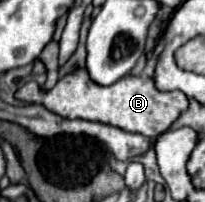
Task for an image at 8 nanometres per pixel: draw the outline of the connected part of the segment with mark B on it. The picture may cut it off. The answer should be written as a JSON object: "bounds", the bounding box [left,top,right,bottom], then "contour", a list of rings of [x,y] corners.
{"bounds":[17,69,189,137],"contour":[[[79,69],[75,73],[65,75],[57,81],[57,85],[51,91],[43,91],[37,83],[25,83],[19,87],[17,99],[29,101],[29,103],[43,103],[53,113],[67,117],[67,119],[87,119],[87,121],[99,121],[113,127],[119,127],[129,133],[141,133],[145,137],[159,137],[165,133],[177,117],[189,107],[189,99],[183,91],[159,91],[155,83],[149,77],[135,77],[125,75],[117,83],[109,87],[95,85],[85,69]]]}

